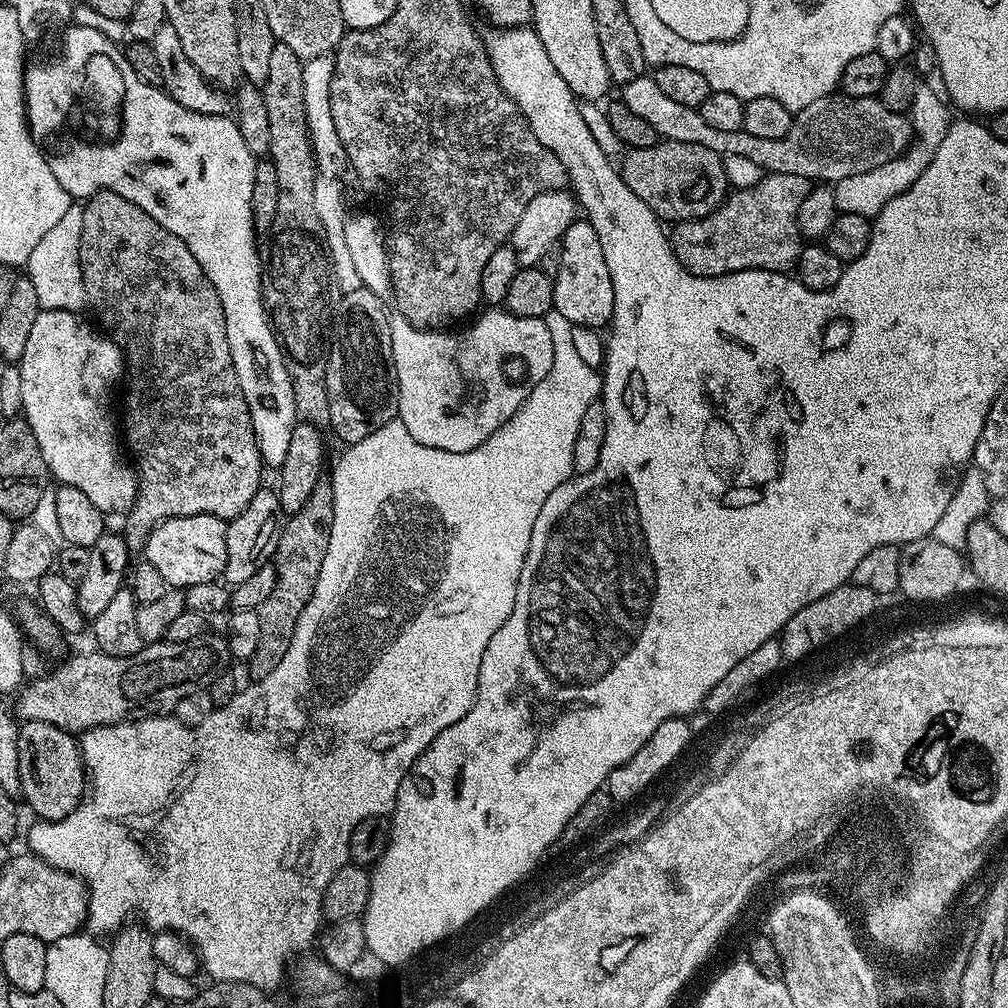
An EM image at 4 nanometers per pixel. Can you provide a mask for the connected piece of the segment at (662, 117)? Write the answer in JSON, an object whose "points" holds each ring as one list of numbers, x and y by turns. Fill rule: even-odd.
{"points":[[651,75,635,76,629,84,623,85,622,92,624,92,622,101,629,108,630,114,648,122,660,138,706,146,706,150,714,150,723,157,739,154,739,156,752,159,759,168,764,169,765,173,798,174,813,182,837,182,850,175,864,174,866,171,874,170,883,163,903,157,914,140,912,122,909,117,903,111,900,113,887,108,882,102,883,99,874,96,866,98,854,98,843,94,823,96,795,113,790,126,790,134,786,134,786,138,758,138,742,130,731,132,730,130,717,130,715,126,710,126,702,119,699,110,690,106,681,106,679,102,672,101]]}

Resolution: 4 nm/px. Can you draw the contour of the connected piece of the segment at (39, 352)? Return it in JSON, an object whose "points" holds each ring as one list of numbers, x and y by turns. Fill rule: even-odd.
{"points":[[45,308,34,318,26,350,22,350,22,358,18,361,22,374,22,416,30,430,34,430,34,438,38,438,38,450,42,450,49,473,55,479,57,476,60,484,78,486,102,513,124,514,136,500,138,472,135,467,128,468,127,462,120,457,118,428,112,425,112,412,104,397,112,383,125,375,124,355,103,331,92,329,82,317,80,312]]}

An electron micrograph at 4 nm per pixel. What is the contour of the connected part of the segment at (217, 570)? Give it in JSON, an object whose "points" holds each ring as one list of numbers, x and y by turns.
{"points":[[210,514,172,516,153,530,145,542,143,559,174,588,186,590,198,582,220,580,226,566,227,523]]}

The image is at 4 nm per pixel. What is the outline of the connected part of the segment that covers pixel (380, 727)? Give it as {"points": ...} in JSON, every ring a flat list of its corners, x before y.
{"points":[[555,310,543,317,543,321,546,330,550,330,550,342,554,342,554,362,550,366,550,374,546,374,546,378,542,378,542,382,538,382,538,386,534,386,534,390,528,395,526,402,522,402,522,406,514,414,514,418,507,420,494,435,486,438,486,442,482,442,482,446,474,446,474,450,466,450,465,452,447,452,437,448,427,448,419,444,410,434,410,430,406,430,406,426,397,418,386,422,378,430,374,430,366,438,362,438,362,442,347,445,343,449,345,452,341,454,340,461,336,464,336,473,330,477,332,497,334,498,334,522,330,526,330,542,326,546,326,558,322,558,322,570,318,574,314,594,310,598,310,602,306,602,306,606,298,618,298,626,294,630,290,650,286,650,286,654,280,659,278,666,274,666,274,670,270,670,270,674,266,674,266,678,249,683,249,688,241,687,229,704,224,708,213,707,210,718,206,718,206,722,195,726,185,726,183,722,176,719,175,715,169,714,166,716,148,716,145,720,127,720,121,724,103,724,101,728,90,728,83,733,79,746,80,753,84,756,84,766,90,781,90,791,87,793,86,799,66,818,36,822,36,825,28,832,28,844,32,847,29,849,52,868,71,872,72,875,79,876,84,881,84,887,88,890,86,928,89,933,109,932,109,934,115,934,129,923,132,917,128,916,137,912,141,916,139,919,142,921,143,927,153,933,170,931,183,936,196,949,203,971,208,971,213,976,211,978,213,981,230,984,252,984,256,988,262,984,279,985,282,980,280,975,284,972,284,963,291,956,297,955,296,957,299,957,304,954,299,954,299,952,306,951,311,944,313,947,324,920,324,891,326,886,330,886,330,878,334,878,334,874,338,874,338,870,342,870,350,863,348,859,350,834,354,834,358,822,366,822,366,818,391,814,396,808,398,786,402,782,402,778,406,778,406,774,412,769,416,759,428,749,430,742,434,742,434,738,438,738,438,734,442,734,442,730,446,730,446,726,454,726,454,722,462,719,470,710,470,706,474,706,474,698,478,690,478,670,482,666,482,654,486,650,490,638,494,638,494,634,498,634,498,630,504,625,506,618,510,618,510,614,514,610,518,578,522,574,522,566,526,562,526,554,530,546,530,534,534,534,534,522,538,522,542,502,546,502,549,494,558,490,558,486,562,486,562,482,566,482,573,475,574,442,578,439,578,426,582,426,582,417,586,415,586,406,595,404,601,399,601,373,595,368,586,366,586,362,582,362,581,356,575,352,574,338,572,337,573,324,566,318,562,318,562,314,558,314]]}

